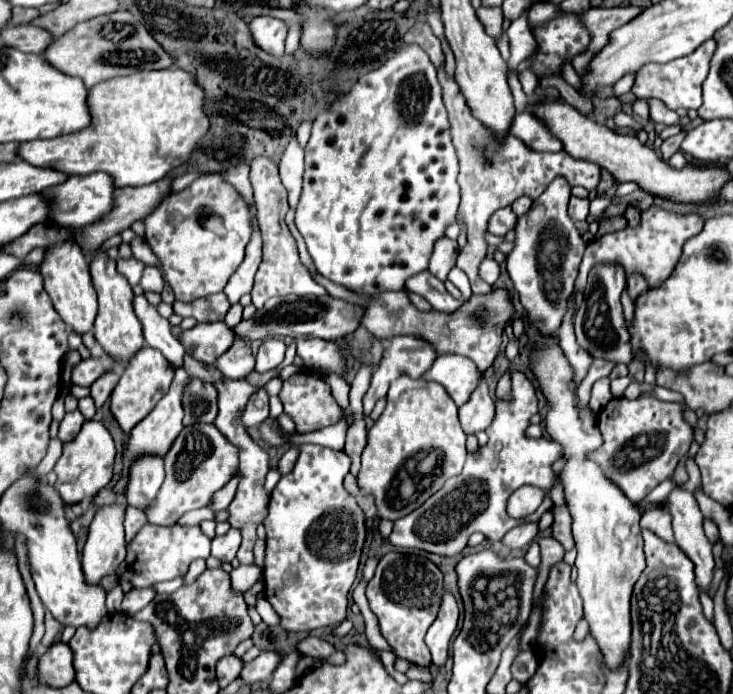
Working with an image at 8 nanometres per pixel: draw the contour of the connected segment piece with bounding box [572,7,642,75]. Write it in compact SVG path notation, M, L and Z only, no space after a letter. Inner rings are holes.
M592 7L584 13L578 15L578 21L582 21L582 25L590 31L590 45L586 51L578 53L572 59L574 69L582 75L586 71L586 63L608 43L608 35L610 31L614 31L616 27L622 27L624 23L628 23L630 19L634 19L642 9L640 7L614 7L614 9L600 9L600 7Z

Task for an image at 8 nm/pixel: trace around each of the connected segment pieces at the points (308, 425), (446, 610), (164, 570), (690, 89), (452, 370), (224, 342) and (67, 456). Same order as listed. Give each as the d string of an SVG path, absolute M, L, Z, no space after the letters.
M312 369L286 379L284 387L280 391L280 401L284 405L284 413L290 415L292 421L296 423L296 433L308 433L308 431L328 427L328 425L336 423L342 415L340 405L336 403L336 399L330 393L330 387L322 381L320 373L312 371Z
M444 593L438 619L430 625L430 629L426 633L426 645L432 653L432 663L436 667L442 667L448 659L448 647L450 647L450 639L456 631L456 625L458 625L456 599L452 593Z
M148 523L128 545L128 555L118 569L118 577L128 579L134 587L152 587L160 581L170 581L178 575L184 575L188 565L198 557L210 557L210 537L206 537L200 527L158 527Z
M711 38L694 53L686 55L686 57L680 57L680 59L674 59L666 65L644 65L638 73L636 73L636 81L634 81L634 87L632 87L632 93L639 98L657 98L672 111L676 109L698 109L702 105L702 81L706 79L710 69L710 61L716 50L716 41Z
M438 355L432 367L424 373L426 381L436 381L444 389L448 389L448 395L456 405L462 405L470 399L472 391L478 385L480 373L478 367L458 355Z
M218 321L208 325L198 323L194 329L184 331L180 337L180 343L194 359L206 365L214 365L216 359L222 353L226 353L226 349L230 349L230 345L234 345L236 339L240 337L234 335L232 327L228 327L224 321Z
M84 421L80 433L74 441L66 441L62 457L58 459L54 473L56 473L56 491L66 501L66 505L78 503L84 497L94 497L102 487L106 487L112 479L112 465L114 465L116 449L110 431L100 421Z

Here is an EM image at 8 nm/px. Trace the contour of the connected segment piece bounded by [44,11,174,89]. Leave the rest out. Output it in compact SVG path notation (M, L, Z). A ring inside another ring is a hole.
M116 11L112 15L96 17L90 21L84 21L58 37L44 53L46 61L60 69L66 75L80 77L88 89L94 85L112 79L122 77L138 71L152 71L152 69L168 69L174 65L174 59L158 41L154 41L152 33L144 23L134 17L130 11Z

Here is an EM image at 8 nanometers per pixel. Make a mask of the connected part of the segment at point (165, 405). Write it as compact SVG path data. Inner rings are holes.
M180 367L176 369L176 375L174 375L174 381L172 381L172 387L168 391L166 397L162 397L162 401L158 401L158 405L146 415L146 419L142 419L130 433L130 441L128 441L128 447L124 451L124 467L122 467L122 477L120 481L114 485L114 491L116 493L124 493L126 491L126 481L128 481L128 473L130 473L130 463L134 463L138 457L146 457L146 455L152 455L152 457L164 457L168 451L170 451L170 445L176 441L178 433L182 431L182 417L184 417L184 411L182 411L182 403L180 403L180 397L182 397L182 389L186 387L186 381L188 381L188 373Z

